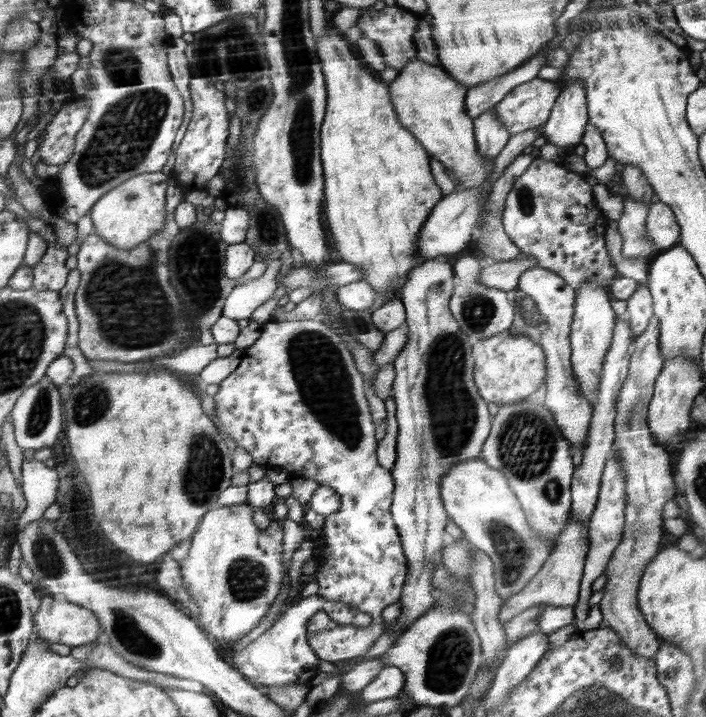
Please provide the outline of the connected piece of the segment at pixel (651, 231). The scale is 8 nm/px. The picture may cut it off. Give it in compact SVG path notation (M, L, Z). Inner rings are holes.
M660 201L651 203L646 232L647 238L653 242L657 253L678 244L681 228L672 208Z

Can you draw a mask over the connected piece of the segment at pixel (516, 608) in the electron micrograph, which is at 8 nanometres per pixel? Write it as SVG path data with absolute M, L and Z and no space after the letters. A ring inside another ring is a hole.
M567 520L563 533L555 540L553 552L542 565L541 571L529 581L520 593L503 601L498 620L505 624L526 609L537 605L572 606L577 603L583 578L585 558L589 549L589 525L583 520Z

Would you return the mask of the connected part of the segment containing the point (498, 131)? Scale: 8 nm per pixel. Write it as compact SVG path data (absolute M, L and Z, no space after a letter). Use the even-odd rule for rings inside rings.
M495 107L473 119L476 130L477 146L482 156L496 158L505 148L512 136L497 117Z

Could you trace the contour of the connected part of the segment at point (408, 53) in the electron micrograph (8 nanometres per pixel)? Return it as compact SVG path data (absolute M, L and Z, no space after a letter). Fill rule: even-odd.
M395 4L389 7L381 5L370 9L361 9L355 25L362 30L364 38L369 38L379 45L379 51L382 53L387 67L401 69L408 61L417 56L413 36L419 22L417 14Z

